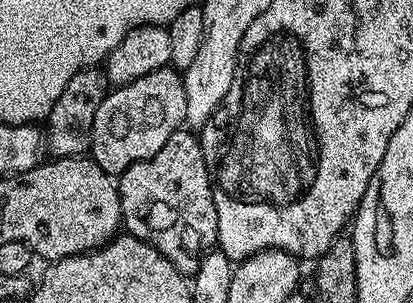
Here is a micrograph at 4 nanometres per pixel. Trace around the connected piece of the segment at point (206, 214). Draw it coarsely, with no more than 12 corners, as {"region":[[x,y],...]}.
{"region":[[197,133],[118,176],[122,228],[189,278],[217,247]]}

